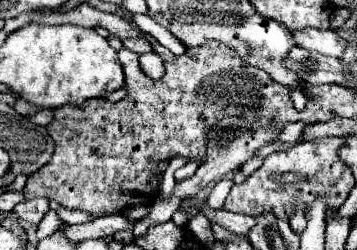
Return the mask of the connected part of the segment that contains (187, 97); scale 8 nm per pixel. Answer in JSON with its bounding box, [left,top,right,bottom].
[23,41,299,215]

